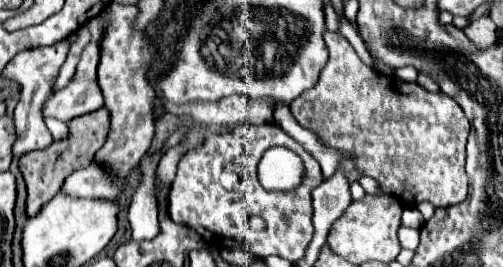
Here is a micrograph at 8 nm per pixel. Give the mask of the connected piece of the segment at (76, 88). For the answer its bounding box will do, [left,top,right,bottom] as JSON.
[43,16,107,122]

